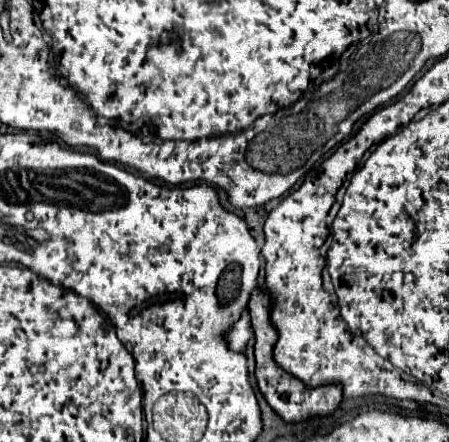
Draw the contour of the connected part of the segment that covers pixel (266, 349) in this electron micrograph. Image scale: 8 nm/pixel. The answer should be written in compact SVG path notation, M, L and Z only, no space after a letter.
M254 288L252 292L252 300L248 304L250 316L252 316L252 328L256 334L256 346L254 346L254 354L256 354L256 382L258 388L262 392L262 396L266 398L266 402L272 406L272 410L284 420L284 422L304 422L308 418L318 418L318 416L328 416L332 414L342 400L342 390L334 388L334 386L326 386L326 388L314 388L314 392L306 392L306 388L302 388L300 380L294 380L294 376L286 376L286 372L282 372L282 368L278 368L272 360L272 348L276 344L276 330L270 324L270 298L268 294L260 292L258 288Z

